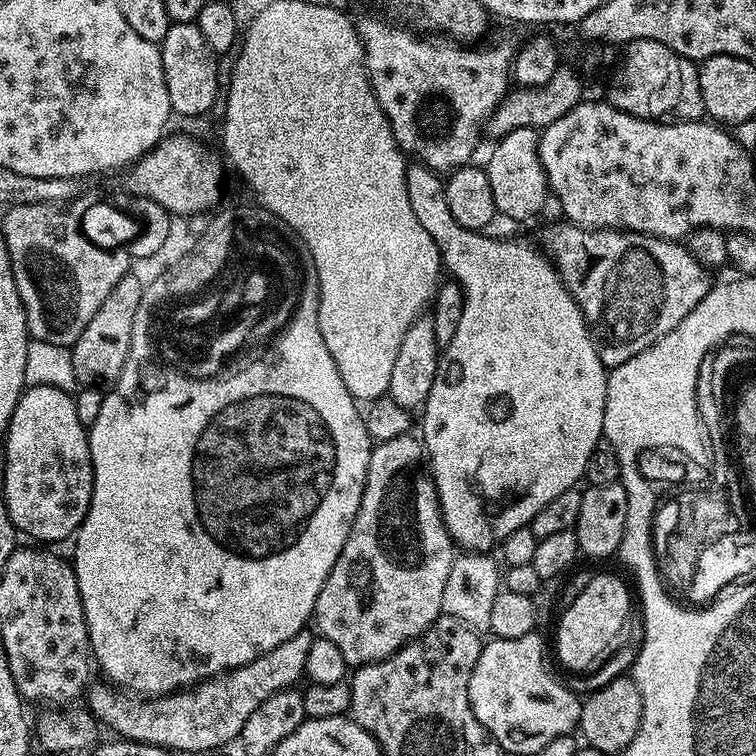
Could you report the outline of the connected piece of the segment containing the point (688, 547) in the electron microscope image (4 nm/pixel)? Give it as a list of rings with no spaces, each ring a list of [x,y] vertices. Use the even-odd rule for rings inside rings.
[[[681,487],[677,496],[661,503],[656,509],[652,533],[656,535],[656,544],[660,548],[660,564],[664,564],[664,572],[668,572],[668,580],[673,580],[677,588],[681,588],[681,599],[689,603],[694,594],[700,574],[694,572],[696,552],[716,536],[722,536],[726,530],[734,526],[734,513],[729,495],[720,488]]]

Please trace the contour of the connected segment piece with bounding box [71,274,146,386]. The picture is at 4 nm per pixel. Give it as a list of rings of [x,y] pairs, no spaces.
[[[135,274],[124,276],[110,290],[106,302],[98,306],[98,314],[86,322],[86,330],[71,345],[74,374],[77,381],[84,386],[111,386],[122,374],[122,366],[126,366],[130,350],[130,334],[134,330],[134,314],[144,302],[146,288],[140,285],[140,280]]]

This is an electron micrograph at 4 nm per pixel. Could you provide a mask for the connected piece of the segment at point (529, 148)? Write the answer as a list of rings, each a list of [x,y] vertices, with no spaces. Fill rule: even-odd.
[[[534,128],[510,130],[510,134],[495,141],[488,156],[486,171],[490,178],[490,190],[494,193],[494,206],[501,217],[508,220],[528,220],[539,217],[542,202],[550,189],[544,167],[540,161],[540,132]]]

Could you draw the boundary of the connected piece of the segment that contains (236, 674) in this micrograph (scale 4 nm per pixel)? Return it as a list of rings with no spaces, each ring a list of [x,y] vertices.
[[[308,630],[294,634],[294,638],[282,642],[282,646],[274,646],[274,650],[254,658],[254,662],[246,666],[219,672],[169,696],[140,699],[117,690],[111,683],[93,683],[86,692],[86,707],[105,729],[113,728],[117,737],[137,740],[140,744],[156,744],[165,750],[173,748],[176,752],[212,752],[231,740],[233,743],[242,726],[246,726],[246,718],[250,718],[270,694],[301,683],[313,638]]]

